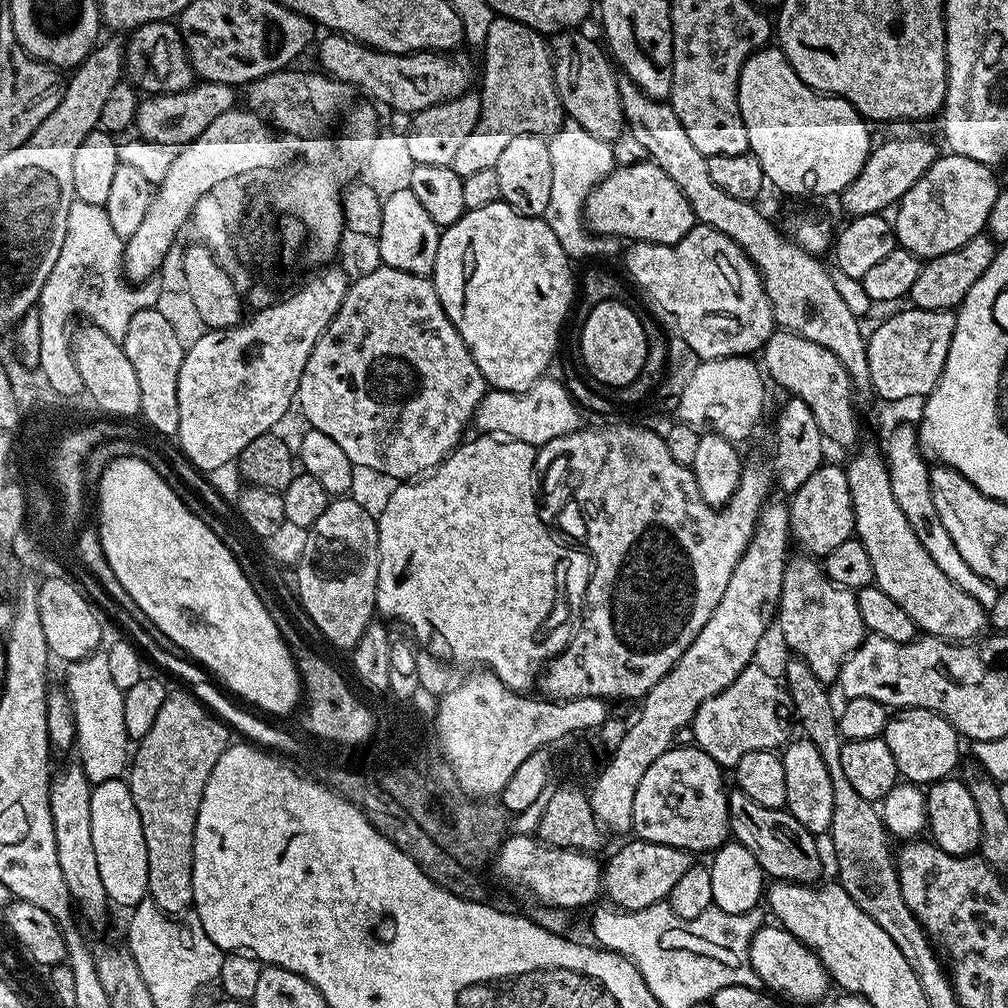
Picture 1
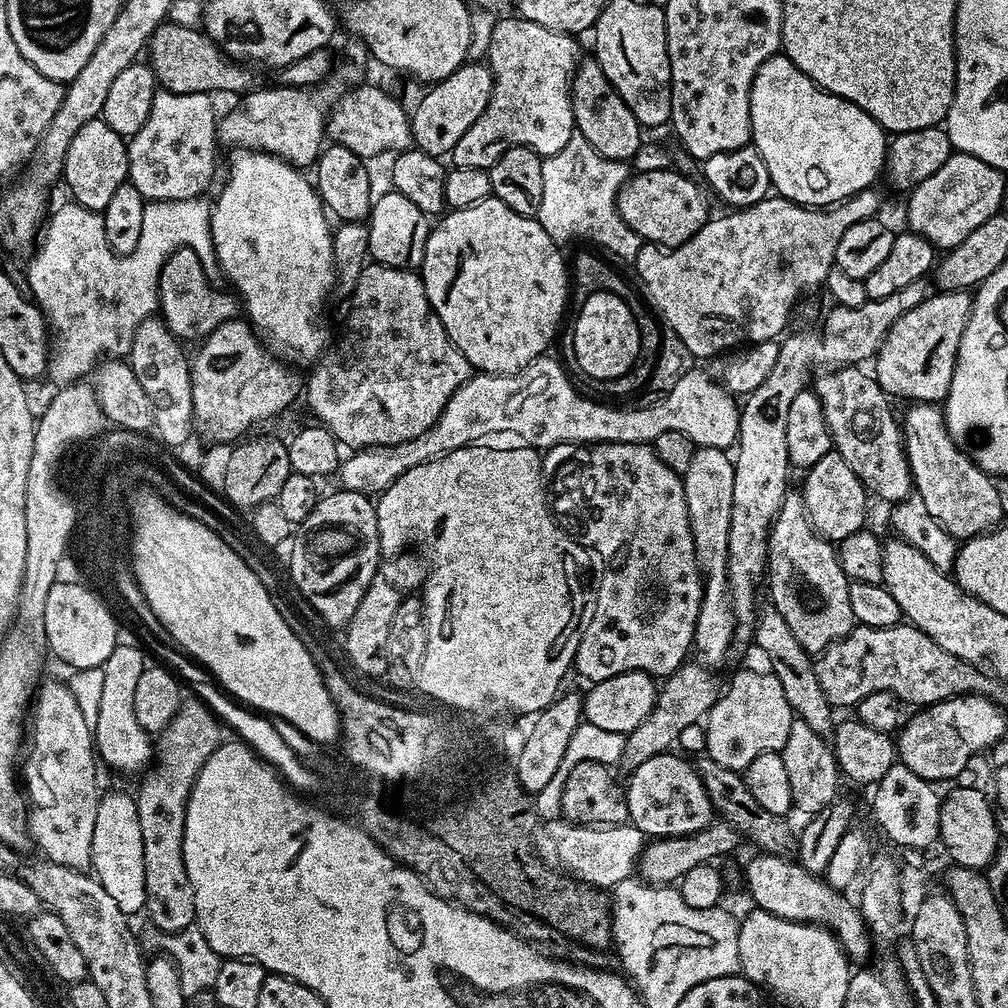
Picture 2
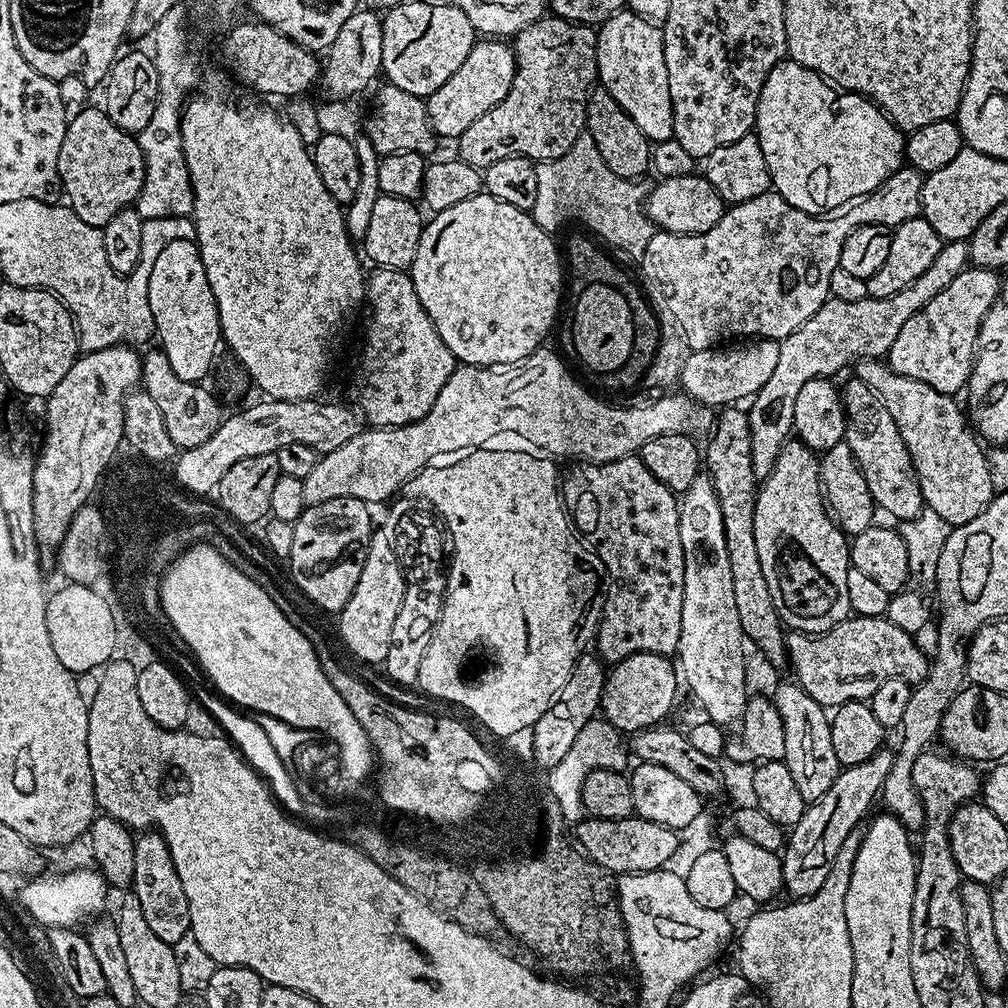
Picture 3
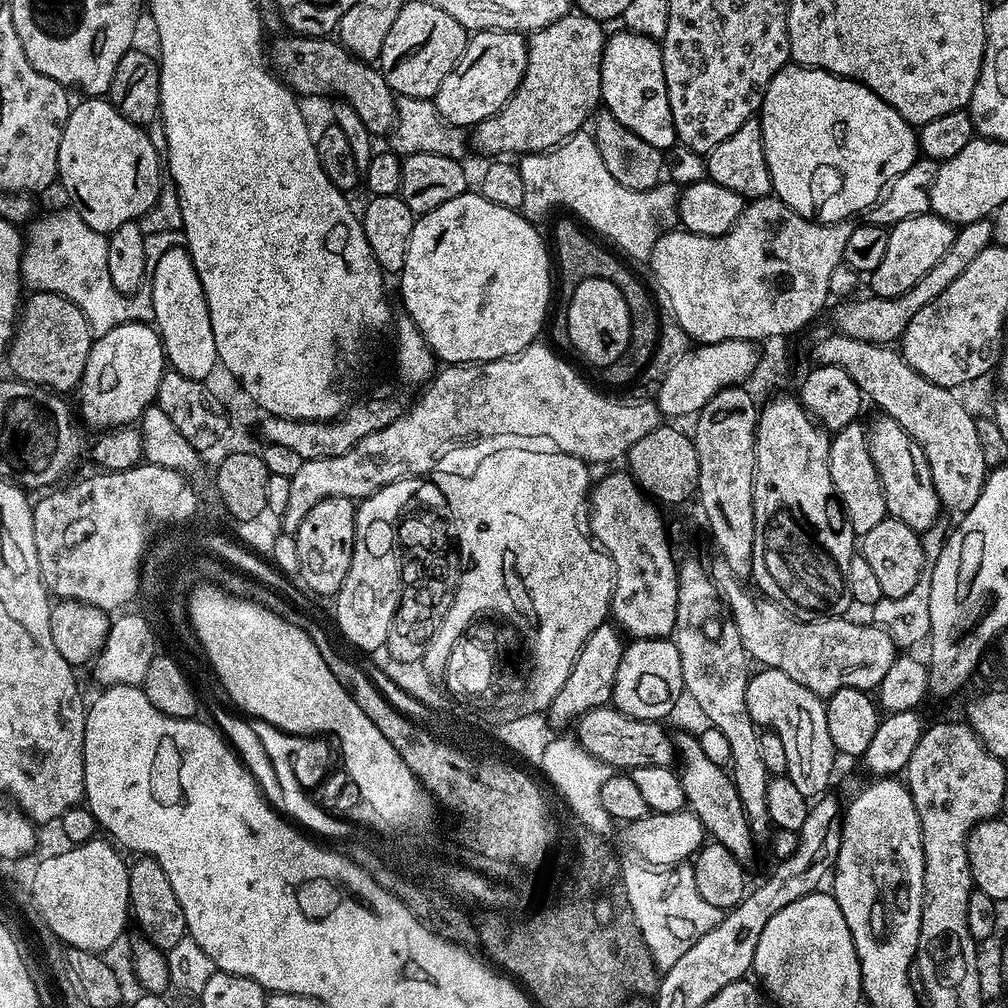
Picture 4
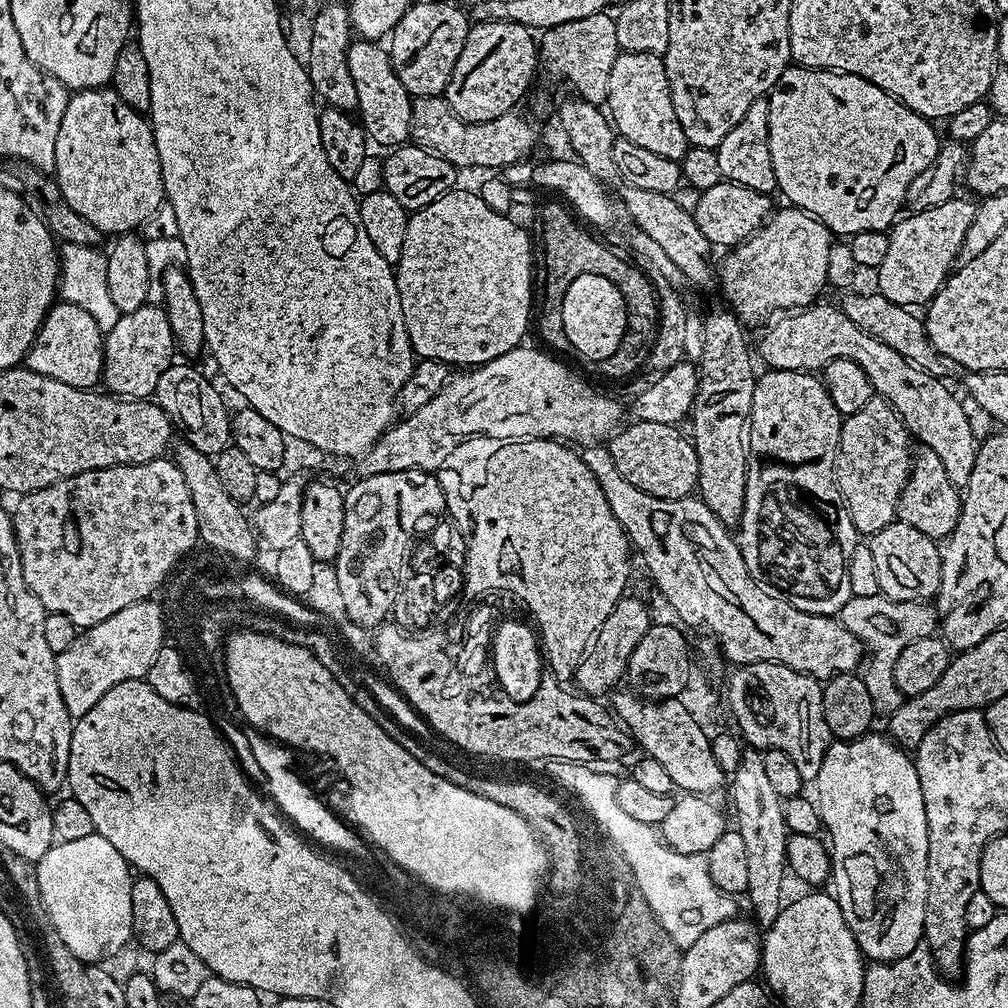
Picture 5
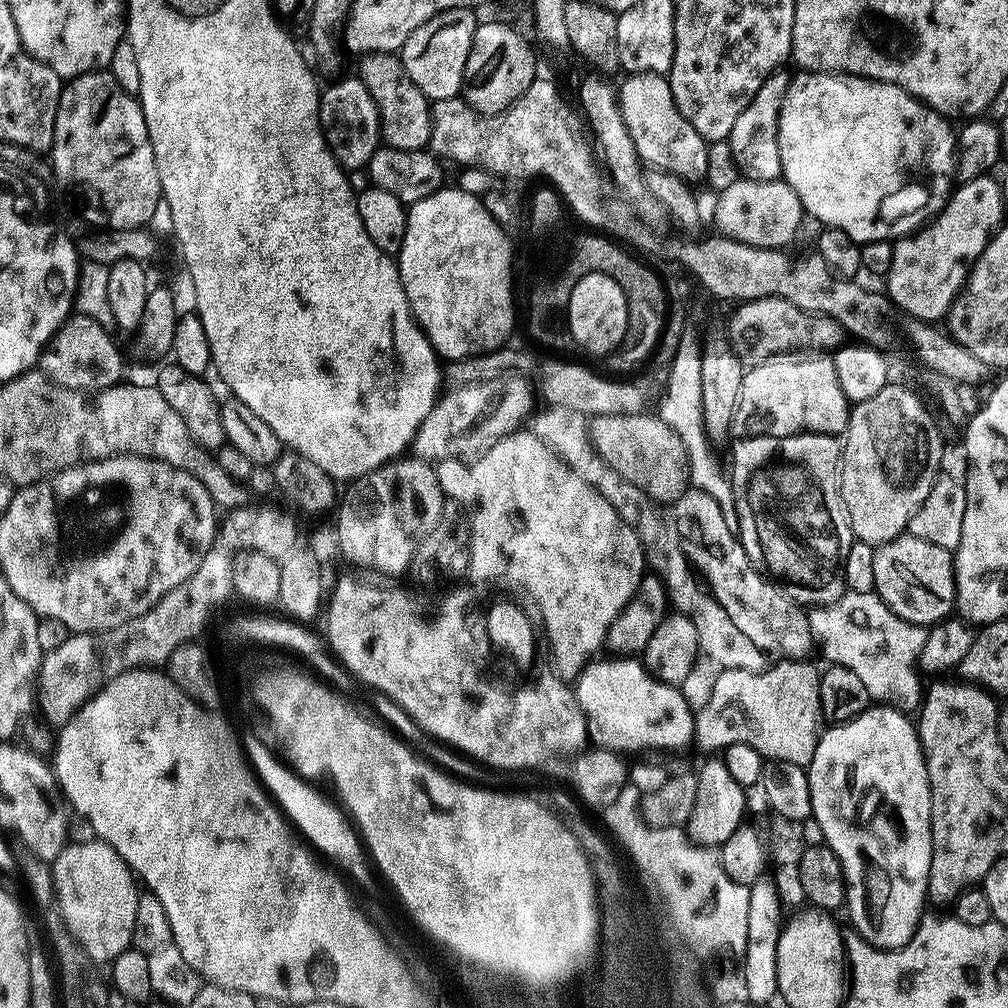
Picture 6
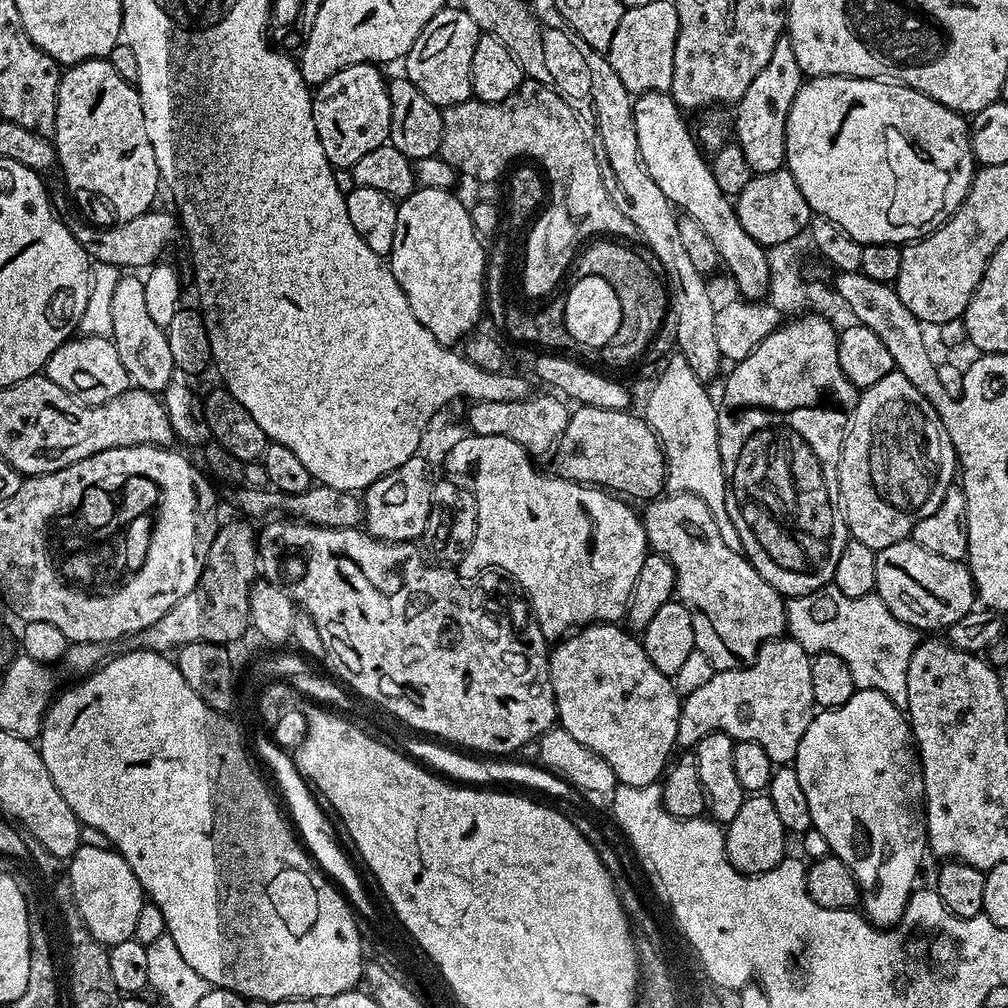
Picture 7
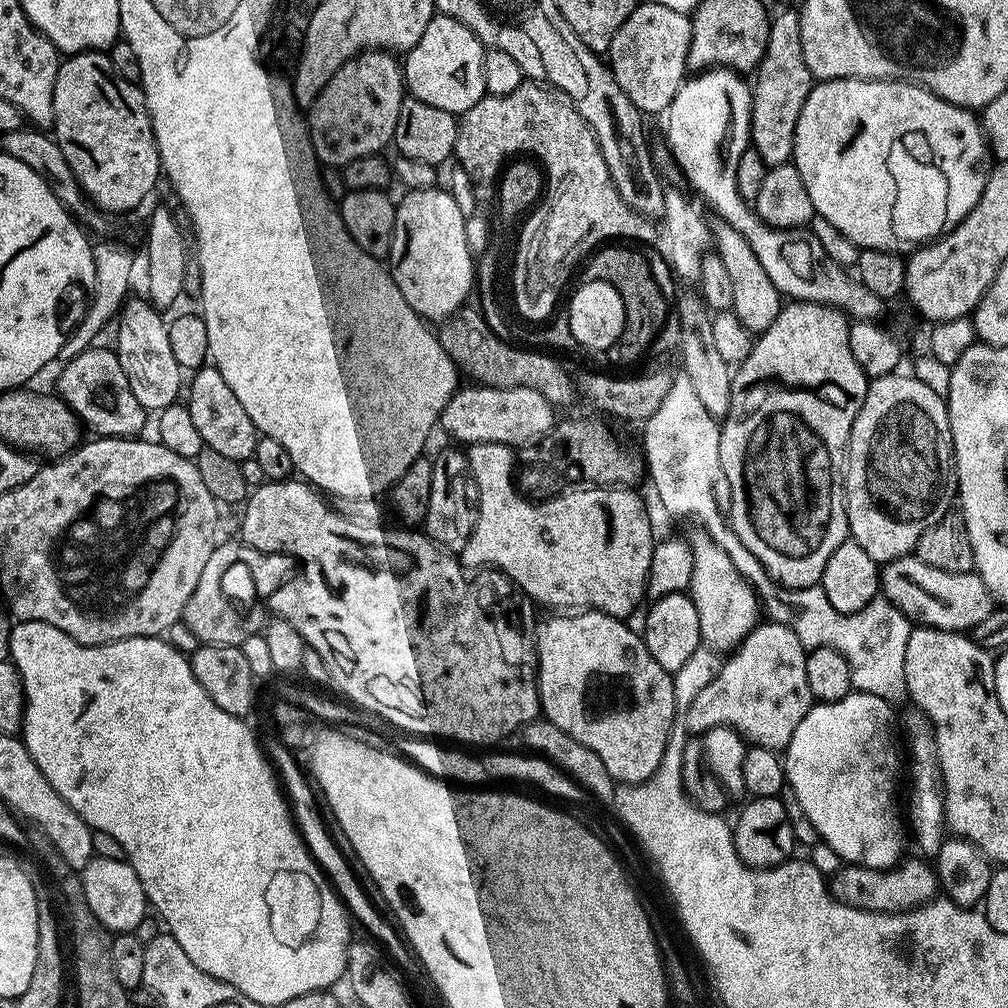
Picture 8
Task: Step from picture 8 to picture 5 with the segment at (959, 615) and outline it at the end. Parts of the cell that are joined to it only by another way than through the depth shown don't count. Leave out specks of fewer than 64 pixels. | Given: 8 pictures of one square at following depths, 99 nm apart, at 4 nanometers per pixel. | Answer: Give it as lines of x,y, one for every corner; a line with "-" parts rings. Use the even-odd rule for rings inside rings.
896,520
882,530
871,533
867,541
870,554
874,554
874,571
878,574
881,593
892,601
931,601
940,588
940,558
942,548
922,530
906,526
906,522

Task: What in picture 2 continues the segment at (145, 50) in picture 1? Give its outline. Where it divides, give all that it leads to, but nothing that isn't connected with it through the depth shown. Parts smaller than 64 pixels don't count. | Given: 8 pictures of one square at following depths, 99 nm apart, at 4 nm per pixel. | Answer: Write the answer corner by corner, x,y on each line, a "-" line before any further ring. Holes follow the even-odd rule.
171,22
161,24
148,39
146,63
154,70
159,87
178,94
198,94
199,92
243,94
253,91
254,88
253,69
247,63
230,59
209,36
205,36
196,26
-
216,72
224,80
216,80

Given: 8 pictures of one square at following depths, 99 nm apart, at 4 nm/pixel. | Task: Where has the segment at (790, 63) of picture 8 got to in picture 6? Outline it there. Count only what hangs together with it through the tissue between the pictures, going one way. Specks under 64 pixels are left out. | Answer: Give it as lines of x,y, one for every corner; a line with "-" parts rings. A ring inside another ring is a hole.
777,70
770,73
766,82
758,89
758,94
750,98
746,110
738,114
734,130
728,135
728,145
734,156
741,177
745,180
778,180
782,176
782,158
778,154
778,114
782,98
788,89
789,73

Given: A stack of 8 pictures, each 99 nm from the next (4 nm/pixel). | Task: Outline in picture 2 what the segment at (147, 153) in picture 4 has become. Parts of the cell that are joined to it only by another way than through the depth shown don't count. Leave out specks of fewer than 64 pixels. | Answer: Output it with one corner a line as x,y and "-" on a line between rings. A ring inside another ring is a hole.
99,118
86,122
86,126
82,126
82,130
78,130
78,134
74,134
74,142
70,142
70,146
64,155
64,175
63,183
68,183
68,188
72,191
71,199
75,203
81,204
83,208
88,208
91,212
103,213
105,206
110,202
110,198
114,198
114,190
118,190
118,186
126,183
128,178
128,145
125,137
118,135
114,130
110,130
110,126
106,126
106,122

